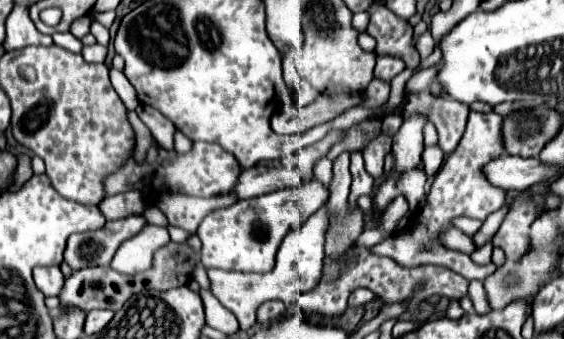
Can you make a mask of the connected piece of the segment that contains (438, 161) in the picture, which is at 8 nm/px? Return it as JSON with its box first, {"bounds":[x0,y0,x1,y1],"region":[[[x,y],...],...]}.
{"bounds":[423,146,443,176],"region":[[[427,146],[423,152],[423,170],[427,176],[435,176],[443,164],[443,150],[439,146]]]}

